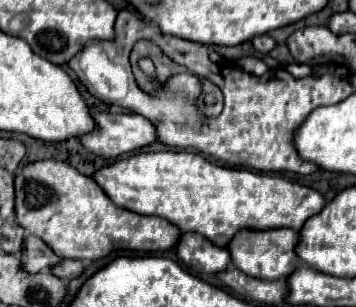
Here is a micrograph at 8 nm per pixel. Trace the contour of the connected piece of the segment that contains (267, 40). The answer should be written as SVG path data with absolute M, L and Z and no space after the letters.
M261 35L261 37L253 39L253 47L259 53L267 53L267 51L271 51L275 47L275 41L271 37L267 37L267 35Z

